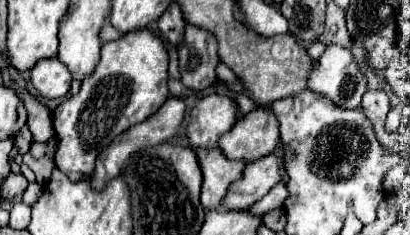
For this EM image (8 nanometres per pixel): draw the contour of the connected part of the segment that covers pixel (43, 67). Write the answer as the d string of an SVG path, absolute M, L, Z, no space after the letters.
M58 57L42 59L30 71L30 79L32 79L32 85L36 87L36 91L46 99L64 97L72 83L72 77L70 77L66 65Z

